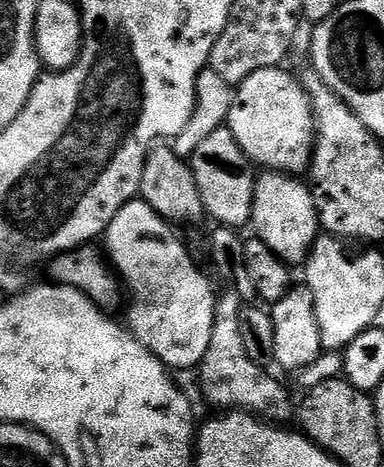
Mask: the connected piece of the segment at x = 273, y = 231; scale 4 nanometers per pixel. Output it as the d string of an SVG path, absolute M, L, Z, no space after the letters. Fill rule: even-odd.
M269 170L261 173L256 180L254 188L254 200L252 201L252 221L250 223L255 237L267 244L276 255L289 264L307 263L308 254L317 240L318 231L321 229L320 216L316 212L316 201L312 199L312 191L307 185L304 186L299 177L283 173L279 170Z

